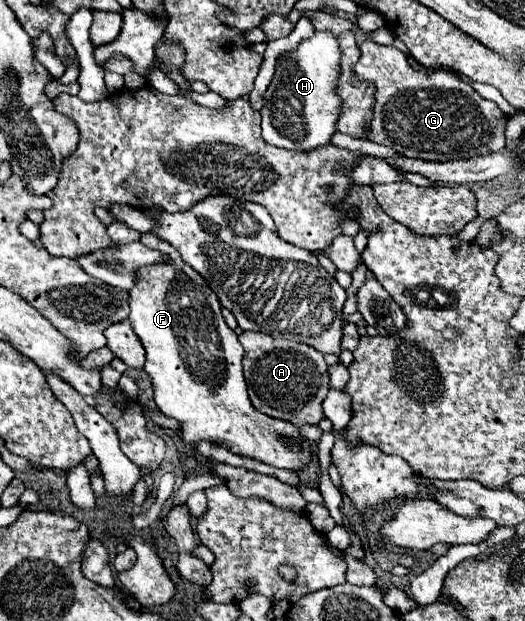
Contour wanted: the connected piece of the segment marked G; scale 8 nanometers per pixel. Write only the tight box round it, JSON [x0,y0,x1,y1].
[355,41,507,161]

